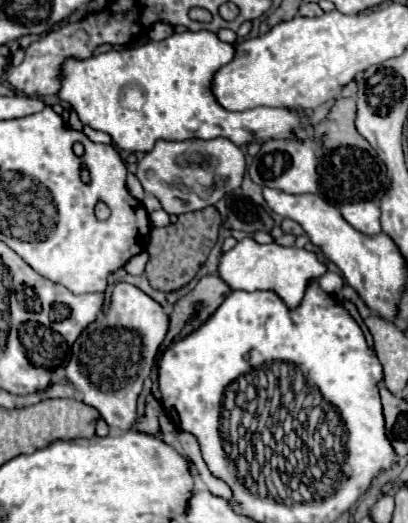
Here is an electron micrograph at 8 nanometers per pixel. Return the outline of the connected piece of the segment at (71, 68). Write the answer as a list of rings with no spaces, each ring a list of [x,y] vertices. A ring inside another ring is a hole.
[[[184,31],[174,33],[162,41],[150,41],[136,49],[112,49],[100,55],[90,55],[88,59],[68,57],[60,65],[60,91],[58,97],[66,101],[84,125],[92,129],[104,131],[112,137],[112,143],[118,149],[132,153],[148,153],[158,139],[166,141],[186,141],[186,139],[214,139],[226,137],[234,145],[250,145],[250,143],[266,143],[270,139],[294,139],[296,129],[310,131],[310,119],[304,111],[286,109],[286,107],[256,107],[240,113],[226,111],[212,93],[212,79],[216,71],[234,59],[234,45],[224,43],[212,31]],[[128,85],[142,87],[146,103],[140,111],[126,109],[122,105],[122,93]]]

